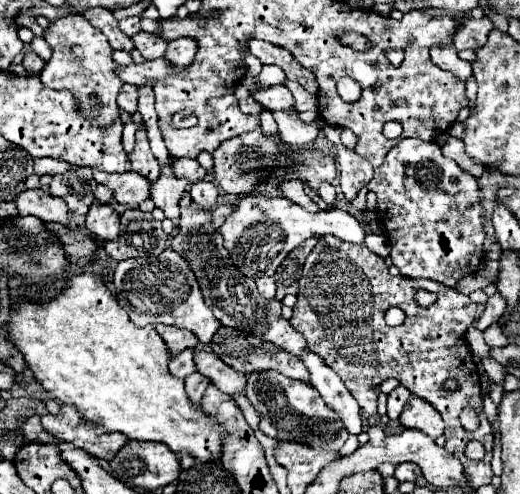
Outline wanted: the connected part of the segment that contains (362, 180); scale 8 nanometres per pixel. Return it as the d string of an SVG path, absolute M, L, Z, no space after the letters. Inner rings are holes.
M338 147L336 163L340 169L340 189L346 195L346 199L352 201L358 195L358 191L372 179L372 165L360 159L356 151L350 151L346 147Z

